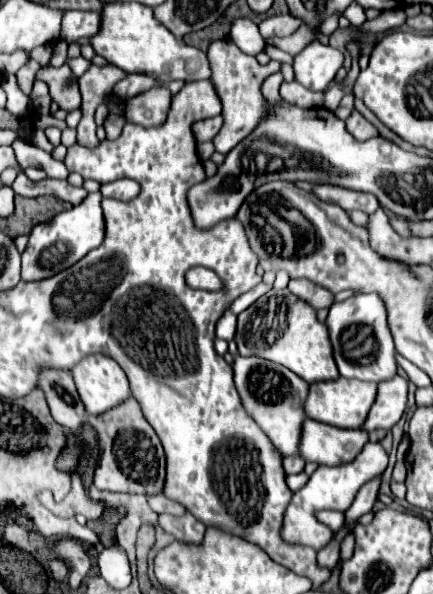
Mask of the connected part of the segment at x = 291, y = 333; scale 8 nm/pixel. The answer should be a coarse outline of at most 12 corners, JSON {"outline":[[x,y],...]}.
{"outline":[[290,290],[240,312],[234,340],[308,384],[338,378],[328,326]]}

